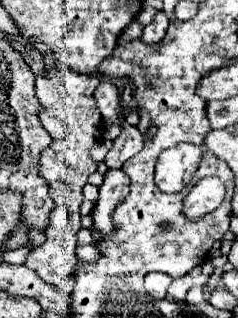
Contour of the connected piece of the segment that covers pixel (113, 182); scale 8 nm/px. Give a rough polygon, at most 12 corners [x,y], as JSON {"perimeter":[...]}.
{"perimeter":[[109,169],[93,209],[95,241],[113,231],[113,207],[129,195],[129,177]]}

